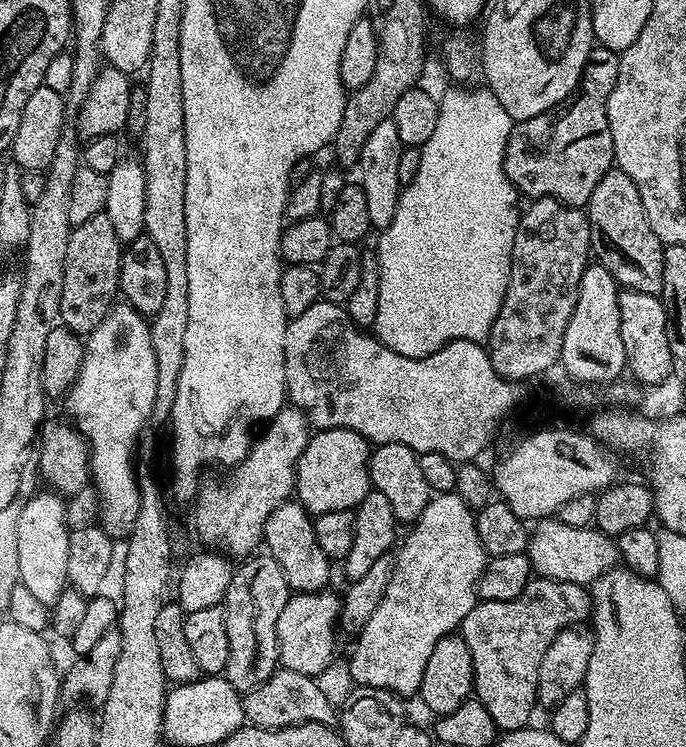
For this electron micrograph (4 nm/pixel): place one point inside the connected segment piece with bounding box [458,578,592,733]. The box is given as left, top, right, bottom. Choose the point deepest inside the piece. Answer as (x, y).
(507, 640)

